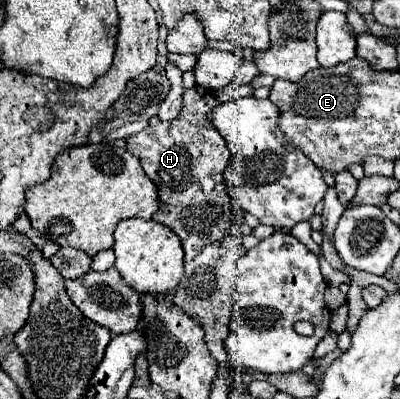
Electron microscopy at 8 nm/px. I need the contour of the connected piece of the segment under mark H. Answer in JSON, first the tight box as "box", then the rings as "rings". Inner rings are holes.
{"box":[127,87,237,259],"rings":[[[193,87],[185,91],[177,119],[145,127],[127,137],[127,151],[139,157],[141,167],[159,191],[161,205],[153,213],[153,219],[171,227],[181,237],[185,259],[193,259],[205,245],[221,241],[237,221],[223,185],[229,149],[207,117],[215,107],[217,99],[209,89]]]}

